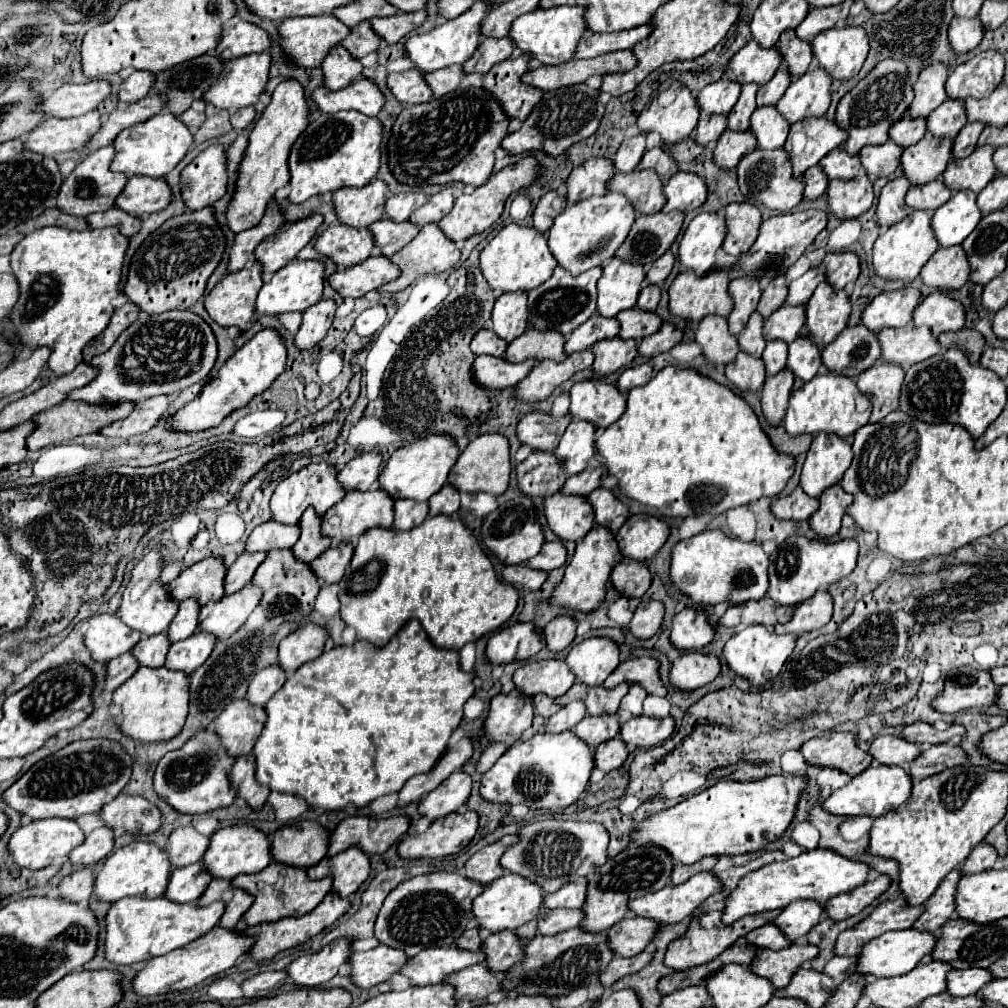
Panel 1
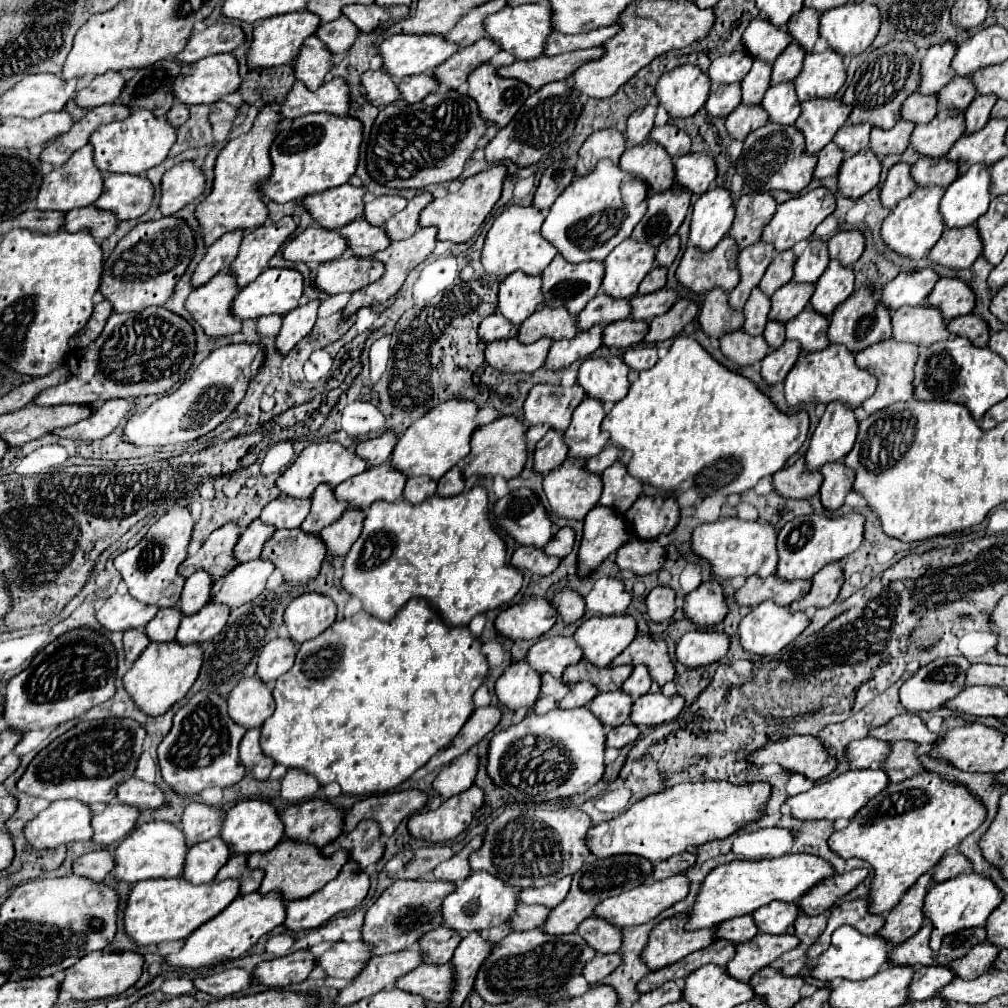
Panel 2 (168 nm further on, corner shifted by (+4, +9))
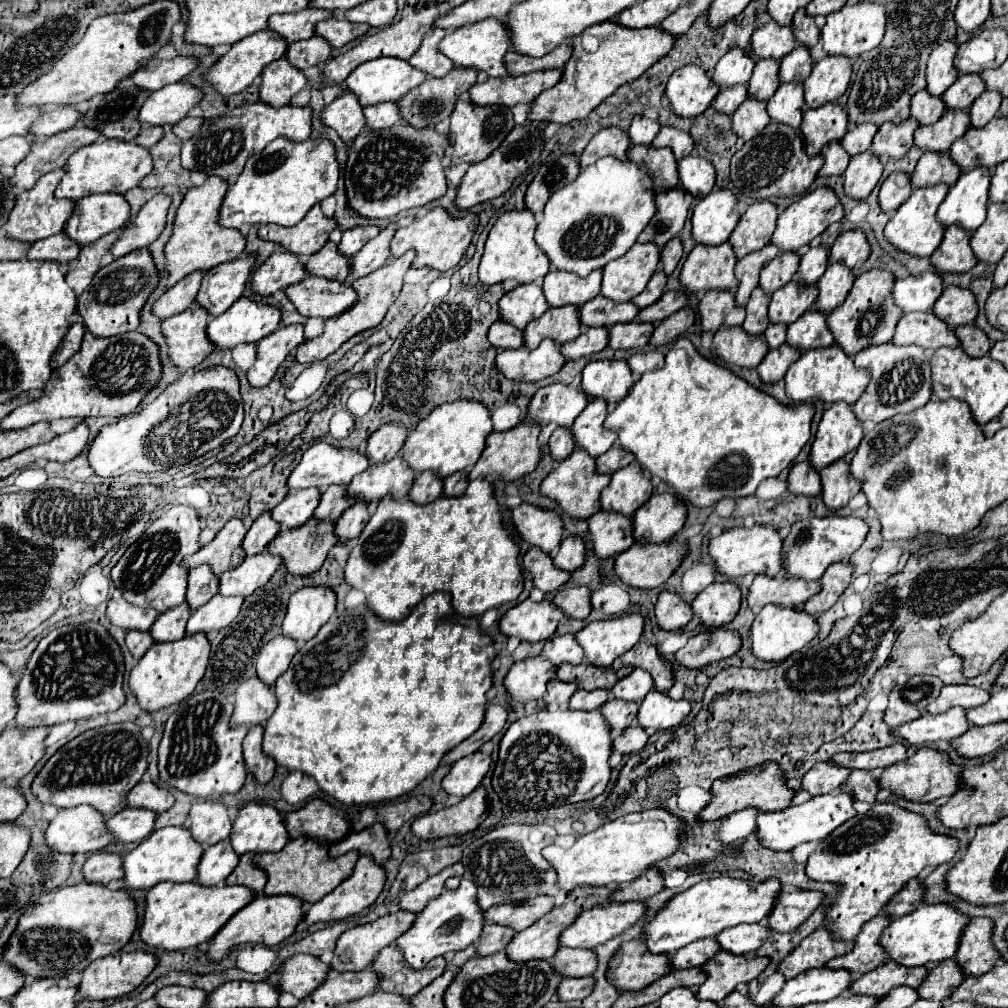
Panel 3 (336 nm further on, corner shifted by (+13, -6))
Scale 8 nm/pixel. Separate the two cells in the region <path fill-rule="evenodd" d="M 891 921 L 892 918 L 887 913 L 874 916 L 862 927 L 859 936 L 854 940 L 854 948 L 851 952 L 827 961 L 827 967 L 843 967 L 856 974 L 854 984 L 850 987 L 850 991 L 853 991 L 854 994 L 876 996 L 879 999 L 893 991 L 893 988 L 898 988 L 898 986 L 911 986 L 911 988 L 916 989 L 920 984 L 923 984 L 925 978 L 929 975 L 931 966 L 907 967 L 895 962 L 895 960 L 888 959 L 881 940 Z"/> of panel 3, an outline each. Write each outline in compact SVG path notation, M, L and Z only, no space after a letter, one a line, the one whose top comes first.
M887 913L874 916L862 927L859 936L854 940L853 950L843 956L836 956L836 958L828 960L827 967L843 967L856 975L861 975L888 961L881 940L891 921L892 918Z
M888 959L878 968L856 975L850 991L854 994L876 996L879 999L898 986L911 986L916 989L923 984L930 969L931 966L907 967Z

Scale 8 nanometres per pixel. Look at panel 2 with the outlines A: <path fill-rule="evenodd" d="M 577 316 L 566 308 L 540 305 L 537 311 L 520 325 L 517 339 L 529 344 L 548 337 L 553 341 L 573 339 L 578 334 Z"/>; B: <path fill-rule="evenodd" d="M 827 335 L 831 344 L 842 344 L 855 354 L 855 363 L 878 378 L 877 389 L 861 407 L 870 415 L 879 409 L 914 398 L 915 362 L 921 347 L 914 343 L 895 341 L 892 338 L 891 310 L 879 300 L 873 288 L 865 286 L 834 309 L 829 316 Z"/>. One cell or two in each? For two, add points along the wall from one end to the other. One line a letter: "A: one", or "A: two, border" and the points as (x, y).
A: one
B: two, border (891, 338), (869, 344), (854, 353)

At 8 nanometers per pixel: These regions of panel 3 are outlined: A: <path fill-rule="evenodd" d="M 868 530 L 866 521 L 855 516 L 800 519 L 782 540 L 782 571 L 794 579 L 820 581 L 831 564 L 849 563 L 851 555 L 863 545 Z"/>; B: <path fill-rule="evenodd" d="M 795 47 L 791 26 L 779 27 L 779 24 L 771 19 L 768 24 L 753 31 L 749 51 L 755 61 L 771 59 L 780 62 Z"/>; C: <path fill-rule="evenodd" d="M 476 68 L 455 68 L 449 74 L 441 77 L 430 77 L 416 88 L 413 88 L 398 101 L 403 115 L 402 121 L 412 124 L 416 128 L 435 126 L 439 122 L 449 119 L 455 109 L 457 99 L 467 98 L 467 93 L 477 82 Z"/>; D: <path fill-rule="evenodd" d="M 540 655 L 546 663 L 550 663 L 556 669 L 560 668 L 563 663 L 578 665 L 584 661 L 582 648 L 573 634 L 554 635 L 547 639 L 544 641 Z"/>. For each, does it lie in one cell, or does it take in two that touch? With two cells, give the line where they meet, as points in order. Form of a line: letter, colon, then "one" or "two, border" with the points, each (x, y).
A: one
B: one
C: one
D: one

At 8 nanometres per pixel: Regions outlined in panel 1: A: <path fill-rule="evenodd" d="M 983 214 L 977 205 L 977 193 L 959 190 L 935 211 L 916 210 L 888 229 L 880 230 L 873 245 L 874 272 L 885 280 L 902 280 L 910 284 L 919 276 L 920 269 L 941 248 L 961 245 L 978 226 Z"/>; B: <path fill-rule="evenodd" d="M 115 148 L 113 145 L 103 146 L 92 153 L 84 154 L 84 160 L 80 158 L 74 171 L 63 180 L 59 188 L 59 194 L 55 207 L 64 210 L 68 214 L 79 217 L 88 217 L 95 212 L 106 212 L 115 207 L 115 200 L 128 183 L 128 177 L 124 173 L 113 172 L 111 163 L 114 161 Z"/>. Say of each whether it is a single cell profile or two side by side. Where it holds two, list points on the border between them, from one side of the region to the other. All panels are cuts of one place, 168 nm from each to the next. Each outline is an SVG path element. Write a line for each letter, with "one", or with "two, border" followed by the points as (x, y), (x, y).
A: two, border (933, 211), (930, 226), (939, 246)
B: one

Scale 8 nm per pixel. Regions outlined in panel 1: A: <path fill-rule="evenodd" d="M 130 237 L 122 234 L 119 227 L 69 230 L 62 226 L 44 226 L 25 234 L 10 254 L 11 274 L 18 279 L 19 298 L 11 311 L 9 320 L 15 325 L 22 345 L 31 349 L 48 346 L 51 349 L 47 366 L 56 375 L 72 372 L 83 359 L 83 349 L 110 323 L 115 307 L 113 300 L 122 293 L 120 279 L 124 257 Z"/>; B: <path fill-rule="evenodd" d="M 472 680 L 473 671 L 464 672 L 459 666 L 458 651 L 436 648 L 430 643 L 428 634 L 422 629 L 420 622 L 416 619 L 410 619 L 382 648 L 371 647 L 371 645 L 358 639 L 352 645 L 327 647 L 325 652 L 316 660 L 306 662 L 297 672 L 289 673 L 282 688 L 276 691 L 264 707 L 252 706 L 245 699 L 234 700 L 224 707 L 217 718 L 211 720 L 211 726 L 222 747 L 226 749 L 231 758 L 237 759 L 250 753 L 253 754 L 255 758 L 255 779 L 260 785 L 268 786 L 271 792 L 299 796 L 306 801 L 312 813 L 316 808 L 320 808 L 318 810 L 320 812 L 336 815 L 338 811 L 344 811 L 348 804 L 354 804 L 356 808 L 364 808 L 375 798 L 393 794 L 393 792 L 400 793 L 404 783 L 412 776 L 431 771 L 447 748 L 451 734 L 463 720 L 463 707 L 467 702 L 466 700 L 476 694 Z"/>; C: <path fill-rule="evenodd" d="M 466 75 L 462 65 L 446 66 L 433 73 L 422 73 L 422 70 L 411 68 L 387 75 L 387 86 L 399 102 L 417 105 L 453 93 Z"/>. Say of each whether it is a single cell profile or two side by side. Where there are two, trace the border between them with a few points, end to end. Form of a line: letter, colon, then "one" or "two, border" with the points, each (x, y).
A: one
B: two, border (264, 707), (263, 710), (266, 716), (251, 752)
C: two, border (426, 73), (424, 78), (433, 94), (433, 98)

